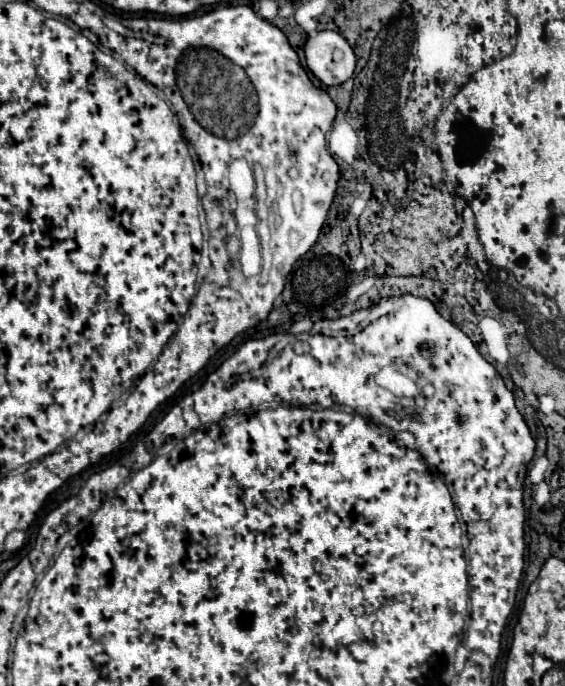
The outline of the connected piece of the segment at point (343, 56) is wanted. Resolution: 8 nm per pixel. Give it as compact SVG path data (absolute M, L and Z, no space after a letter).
M318 31L306 37L304 55L308 69L324 85L340 85L354 73L356 55L348 41L336 31Z

